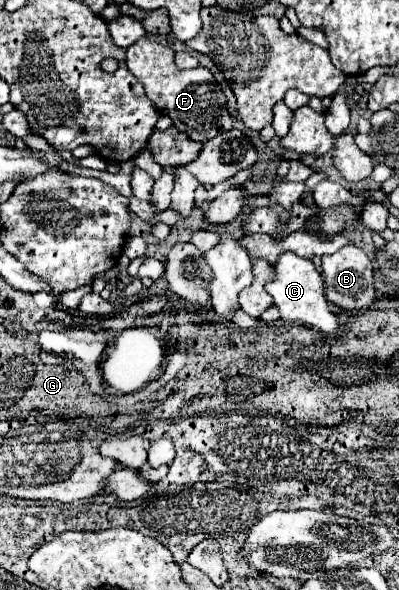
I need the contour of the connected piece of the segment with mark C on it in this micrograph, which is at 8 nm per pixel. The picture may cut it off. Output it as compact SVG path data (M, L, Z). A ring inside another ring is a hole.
M288 251L288 253L282 253L278 257L274 271L276 271L276 279L266 285L266 291L274 297L274 303L280 309L280 315L284 321L304 325L304 327L316 327L328 335L334 335L340 329L338 315L334 313L330 301L326 299L324 279L316 271L312 261L302 259L302 257Z

